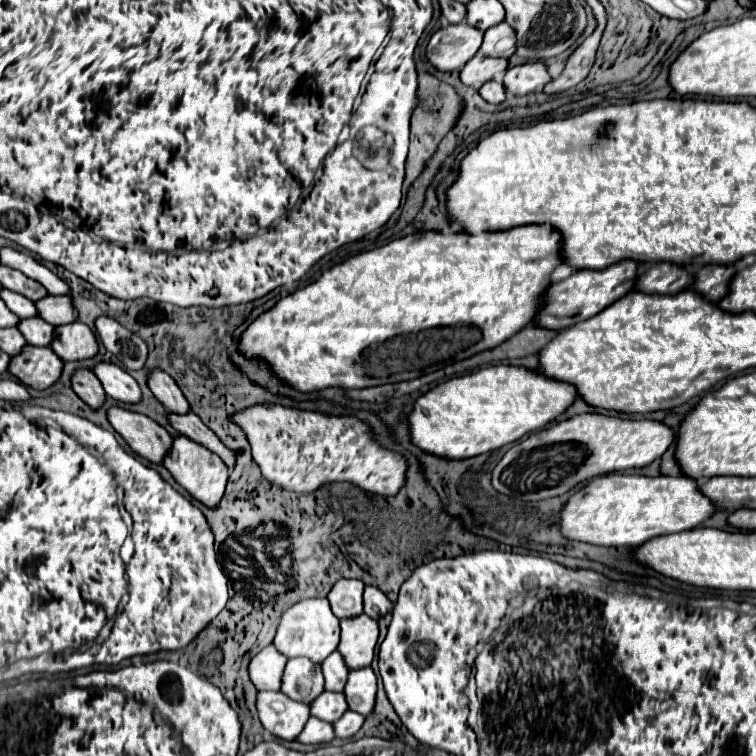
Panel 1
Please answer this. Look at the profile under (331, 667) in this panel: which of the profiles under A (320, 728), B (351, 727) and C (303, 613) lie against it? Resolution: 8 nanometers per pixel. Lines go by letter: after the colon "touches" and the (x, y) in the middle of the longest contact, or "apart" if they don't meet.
A: apart
B: apart
C: touches (328, 656)

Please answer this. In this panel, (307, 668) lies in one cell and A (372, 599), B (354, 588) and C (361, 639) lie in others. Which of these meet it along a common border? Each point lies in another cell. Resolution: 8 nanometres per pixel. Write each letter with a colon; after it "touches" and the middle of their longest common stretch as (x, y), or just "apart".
A: apart
B: apart
C: apart

